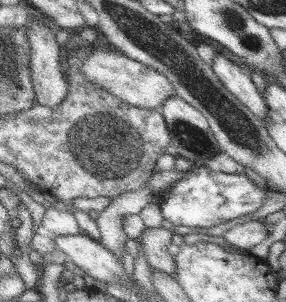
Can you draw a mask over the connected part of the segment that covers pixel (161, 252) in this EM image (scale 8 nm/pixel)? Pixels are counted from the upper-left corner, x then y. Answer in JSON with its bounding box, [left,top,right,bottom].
[141,228,176,275]

